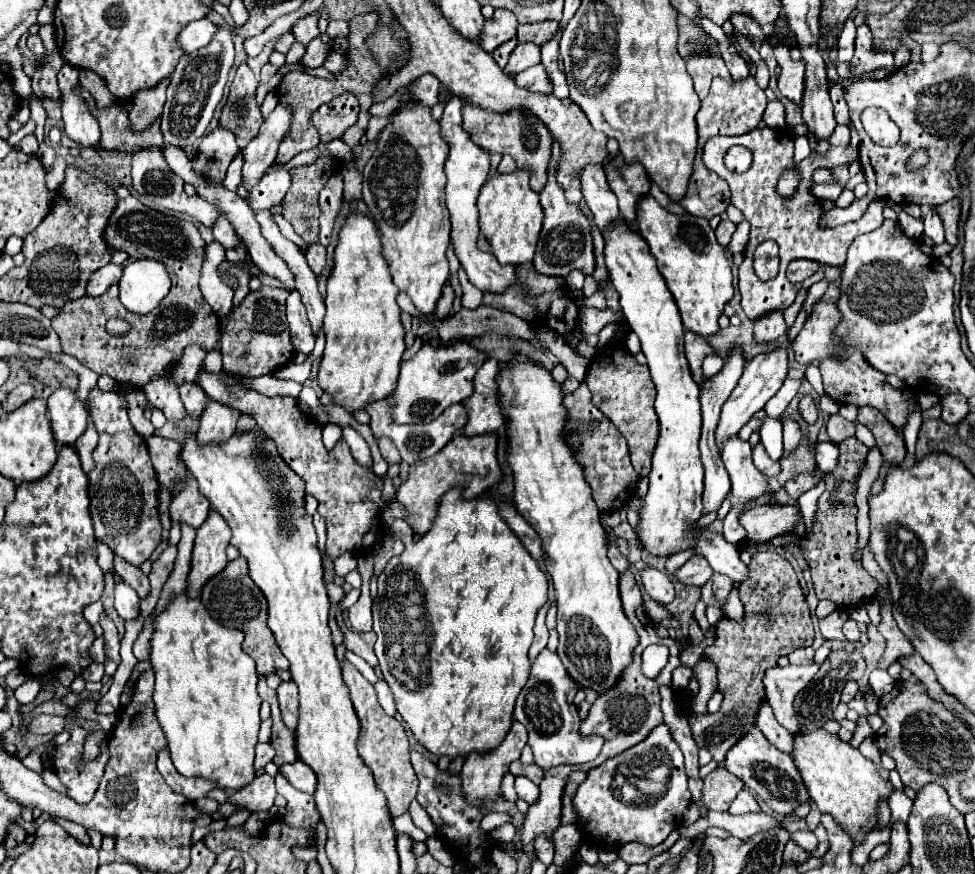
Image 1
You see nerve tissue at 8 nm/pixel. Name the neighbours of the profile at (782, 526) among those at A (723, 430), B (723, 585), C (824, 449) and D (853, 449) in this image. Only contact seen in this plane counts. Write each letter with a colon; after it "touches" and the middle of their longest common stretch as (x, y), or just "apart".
A: apart
B: apart
C: apart
D: touches (780, 535)

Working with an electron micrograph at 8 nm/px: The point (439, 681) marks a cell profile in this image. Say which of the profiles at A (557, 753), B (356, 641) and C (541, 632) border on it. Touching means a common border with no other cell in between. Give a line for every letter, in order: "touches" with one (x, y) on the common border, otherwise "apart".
A: touches (521, 690)
B: touches (373, 647)
C: touches (532, 633)

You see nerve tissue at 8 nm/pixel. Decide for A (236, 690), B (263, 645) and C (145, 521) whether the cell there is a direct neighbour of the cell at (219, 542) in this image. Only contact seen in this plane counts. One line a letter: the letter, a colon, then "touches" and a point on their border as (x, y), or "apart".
A: touches (189, 594)
B: touches (211, 577)
C: apart

